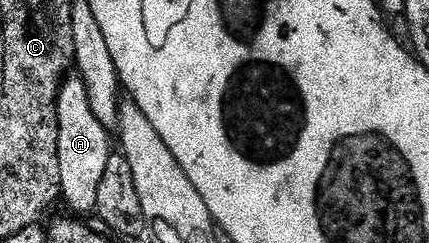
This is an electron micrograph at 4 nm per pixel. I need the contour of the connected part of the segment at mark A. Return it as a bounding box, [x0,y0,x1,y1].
[55,75,113,215]

